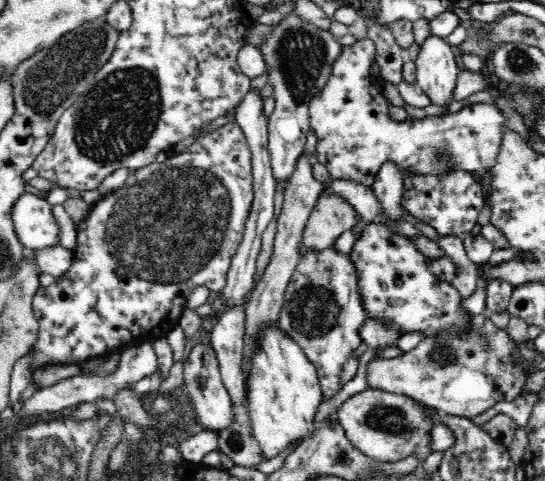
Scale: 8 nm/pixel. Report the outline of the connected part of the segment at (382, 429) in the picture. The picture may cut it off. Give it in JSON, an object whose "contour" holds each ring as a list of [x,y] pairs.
{"contour":[[[367,388],[342,403],[339,420],[350,443],[364,455],[390,464],[416,458],[421,465],[434,452],[432,429],[438,424],[438,417],[432,409],[426,403],[407,395]]]}

